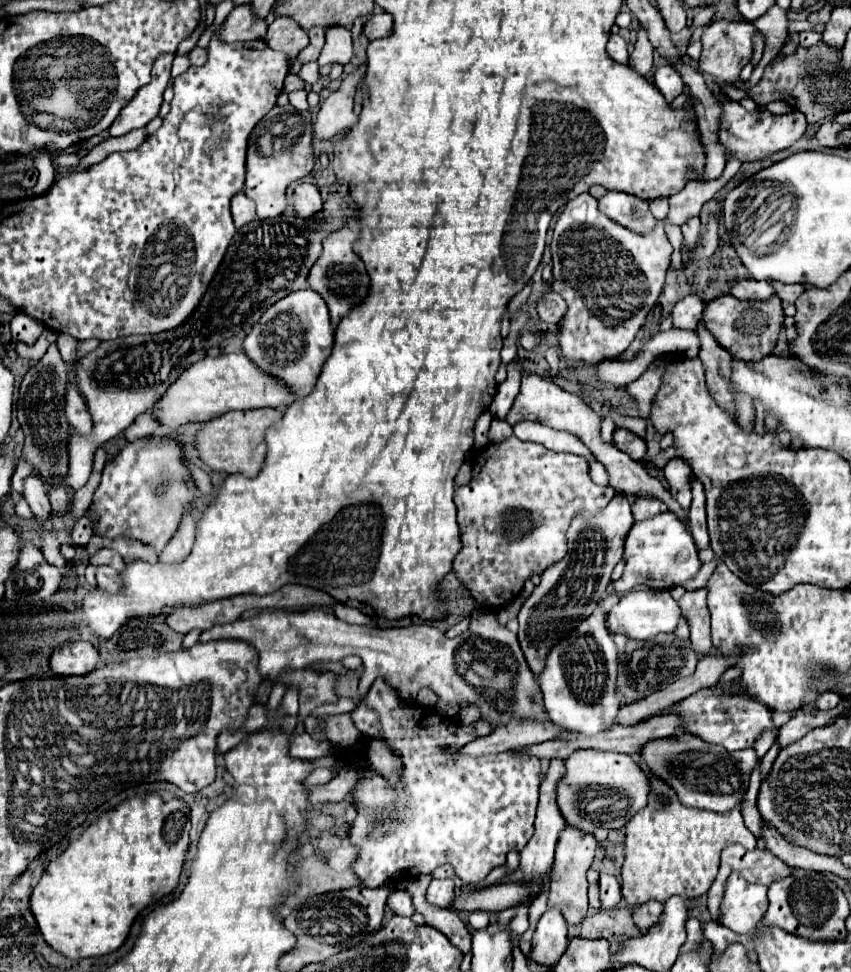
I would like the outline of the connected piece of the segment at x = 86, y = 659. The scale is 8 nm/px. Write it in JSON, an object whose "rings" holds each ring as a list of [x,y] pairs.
{"rings":[[[66,641],[50,657],[50,667],[56,675],[86,675],[98,665],[98,651],[88,641]]]}

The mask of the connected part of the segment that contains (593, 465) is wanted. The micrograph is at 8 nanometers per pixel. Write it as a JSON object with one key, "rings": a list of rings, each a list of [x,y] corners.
{"rings":[[[590,461],[590,477],[592,477],[598,485],[608,485],[608,471],[606,471],[604,465],[598,463],[598,461]]]}

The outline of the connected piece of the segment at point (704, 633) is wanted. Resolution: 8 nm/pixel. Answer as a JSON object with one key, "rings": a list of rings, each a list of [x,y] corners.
{"rings":[[[698,589],[698,591],[686,591],[684,597],[678,601],[682,615],[686,617],[690,625],[690,641],[692,649],[698,655],[710,655],[712,651],[712,641],[710,641],[710,613],[706,607],[706,597],[708,591]]]}

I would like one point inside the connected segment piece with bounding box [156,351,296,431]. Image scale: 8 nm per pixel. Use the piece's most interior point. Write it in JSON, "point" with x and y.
{"point":[215,385]}

